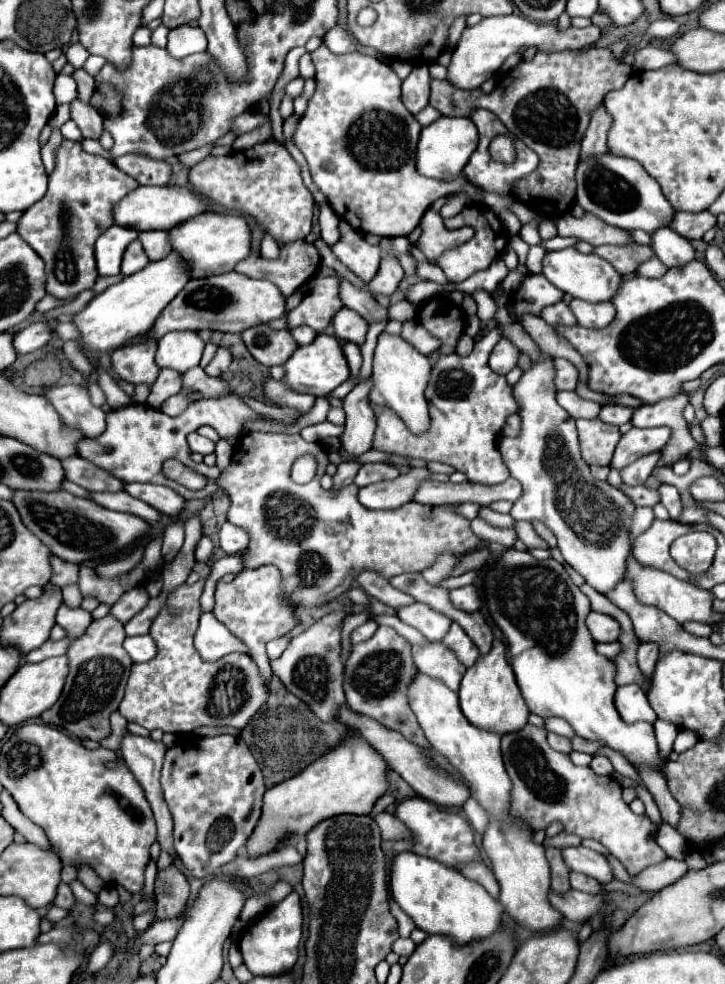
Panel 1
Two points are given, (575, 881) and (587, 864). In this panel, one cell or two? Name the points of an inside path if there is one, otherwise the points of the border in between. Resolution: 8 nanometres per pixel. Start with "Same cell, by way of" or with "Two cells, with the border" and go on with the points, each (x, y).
Two cells, with the border (571, 871), (581, 872), (582, 874), (586, 874), (586, 876), (591, 876), (602, 885)

